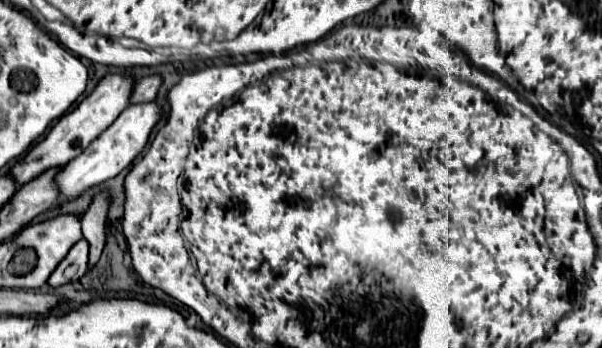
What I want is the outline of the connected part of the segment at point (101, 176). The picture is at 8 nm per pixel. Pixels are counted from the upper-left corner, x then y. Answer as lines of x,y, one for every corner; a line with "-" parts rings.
158,101
148,103
136,103
128,105
118,119
108,125
86,149
82,155
72,159
60,173
58,173
58,187
60,187
60,199
74,199
80,193
84,193
88,187
100,185
112,177
116,177
122,169
126,169
146,147
152,129
162,119
162,105

